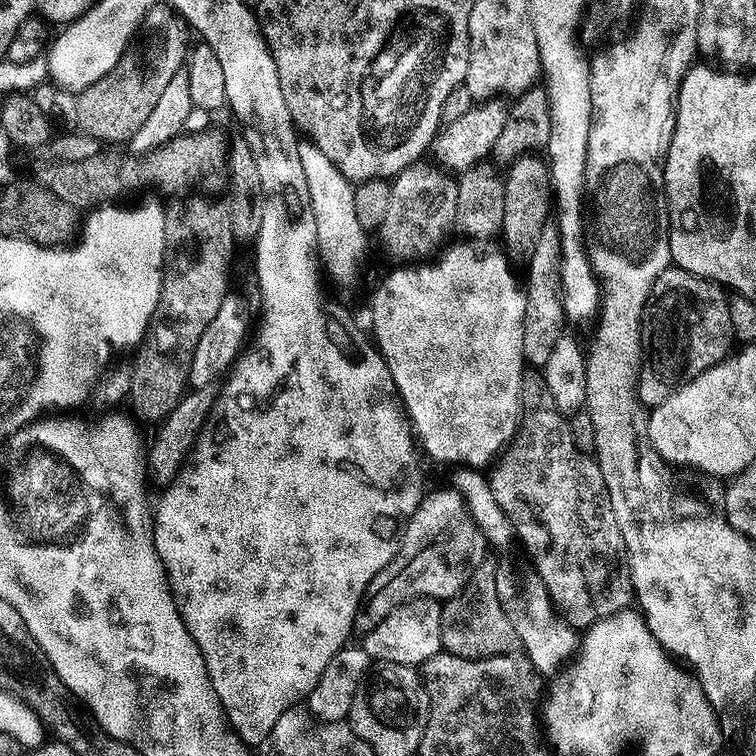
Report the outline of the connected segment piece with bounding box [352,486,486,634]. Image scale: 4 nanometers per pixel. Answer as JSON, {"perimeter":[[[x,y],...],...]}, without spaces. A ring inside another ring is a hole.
{"perimeter":[[[445,486],[445,488],[438,489],[437,492],[431,492],[429,491],[421,499],[414,514],[404,525],[392,561],[378,574],[374,574],[374,578],[366,586],[352,623],[353,629],[357,633],[363,634],[374,630],[374,626],[378,626],[378,622],[382,622],[382,618],[386,618],[386,614],[390,614],[390,610],[402,606],[408,600],[427,598],[443,602],[451,596],[457,596],[473,570],[485,559],[486,541],[484,534],[468,513],[468,505],[465,504],[462,494],[451,486]]]}

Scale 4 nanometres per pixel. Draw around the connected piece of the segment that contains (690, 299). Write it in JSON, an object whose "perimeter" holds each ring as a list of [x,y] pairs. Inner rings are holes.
{"perimeter":[[[675,266],[658,274],[642,310],[640,371],[636,374],[636,397],[641,405],[662,403],[681,384],[710,370],[733,351],[728,302],[725,289],[714,280],[695,276]]]}

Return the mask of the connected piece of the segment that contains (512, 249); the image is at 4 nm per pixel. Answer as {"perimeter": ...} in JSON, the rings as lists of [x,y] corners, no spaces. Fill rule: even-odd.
{"perimeter":[[[525,154],[517,156],[507,165],[504,182],[504,236],[503,247],[512,258],[531,256],[538,242],[538,234],[549,223],[554,208],[552,199],[552,176],[548,173],[548,162],[543,155]],[[508,247],[508,248],[507,248]]]}

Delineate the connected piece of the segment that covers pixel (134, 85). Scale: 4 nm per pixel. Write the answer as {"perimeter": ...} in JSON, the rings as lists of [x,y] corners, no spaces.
{"perimeter":[[[153,3],[144,15],[142,27],[122,54],[122,58],[98,82],[77,95],[79,131],[99,140],[101,145],[128,142],[142,127],[142,122],[153,112],[162,90],[170,78],[185,67],[190,43],[190,29],[183,16],[167,3]]]}

